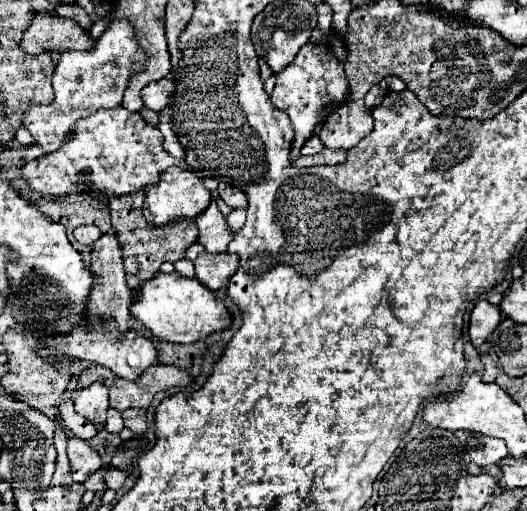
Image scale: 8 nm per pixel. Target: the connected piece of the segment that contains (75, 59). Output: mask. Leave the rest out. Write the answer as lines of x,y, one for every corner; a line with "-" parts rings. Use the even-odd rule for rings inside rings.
125,21
111,25
91,51
65,51
53,71
55,99
49,105
31,105
23,113
23,127
33,135
35,143
45,151
59,149
65,133
69,133
77,117
87,117
99,107
113,107
121,103
127,79
145,63
145,51
137,45
133,29

